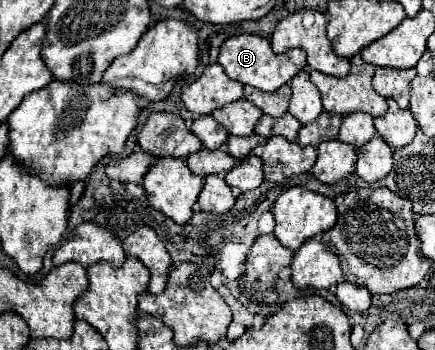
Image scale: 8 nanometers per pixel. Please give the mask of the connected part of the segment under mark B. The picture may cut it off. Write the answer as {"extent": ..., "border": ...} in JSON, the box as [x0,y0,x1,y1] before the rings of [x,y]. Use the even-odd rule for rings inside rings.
{"extent":[217,33,307,91],"border":[[[241,33],[241,35],[233,35],[227,41],[223,41],[221,49],[219,49],[219,59],[217,63],[223,67],[223,71],[227,73],[229,79],[239,81],[243,85],[253,85],[261,91],[277,91],[281,85],[289,83],[289,79],[307,65],[305,61],[305,53],[303,49],[289,49],[283,55],[273,53],[271,43],[267,37],[261,35],[253,35],[253,33]]]}

